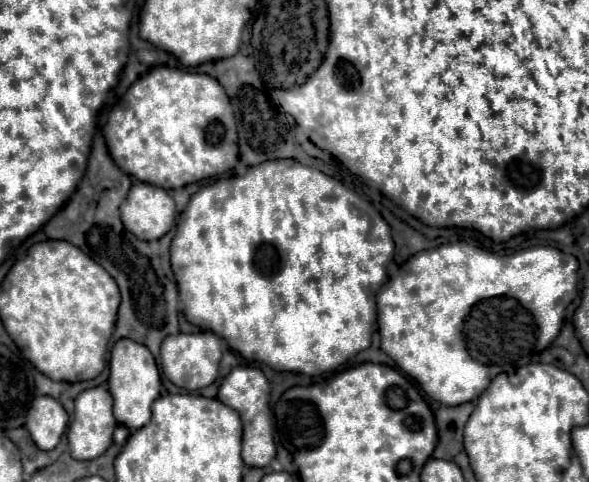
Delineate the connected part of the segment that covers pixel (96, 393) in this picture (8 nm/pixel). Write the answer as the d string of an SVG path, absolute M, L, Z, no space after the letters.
M95 386L89 390L83 390L77 398L75 398L75 412L73 412L73 420L69 424L69 452L73 458L77 460L93 460L97 456L101 456L109 444L113 442L113 430L117 428L117 420L111 412L111 404L113 398L107 390L107 386Z

